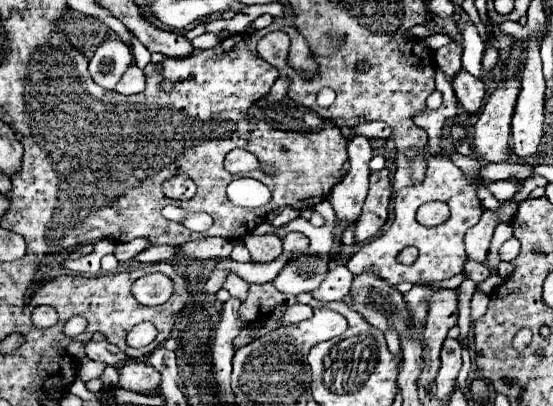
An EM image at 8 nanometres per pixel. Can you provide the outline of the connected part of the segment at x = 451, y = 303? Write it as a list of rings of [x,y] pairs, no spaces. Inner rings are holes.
[[[439,289],[431,297],[429,315],[423,333],[423,359],[425,367],[419,377],[419,385],[431,389],[431,383],[439,371],[439,351],[447,337],[447,331],[457,325],[459,319],[459,289]]]

